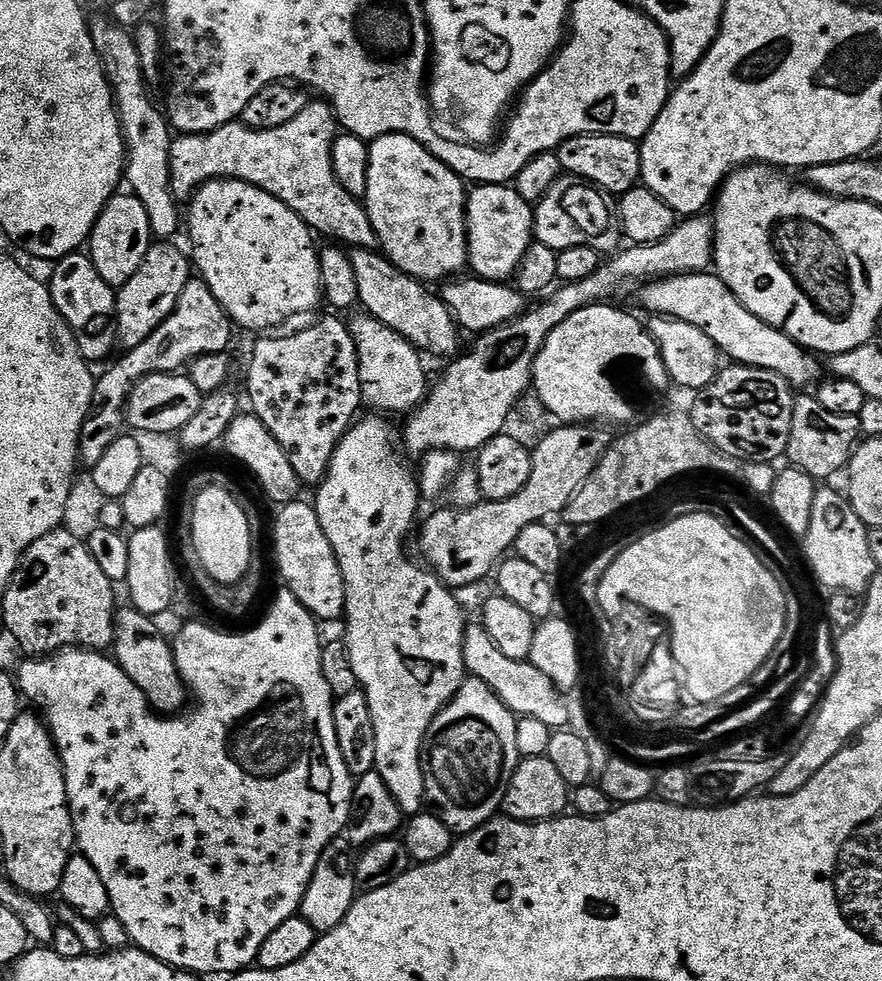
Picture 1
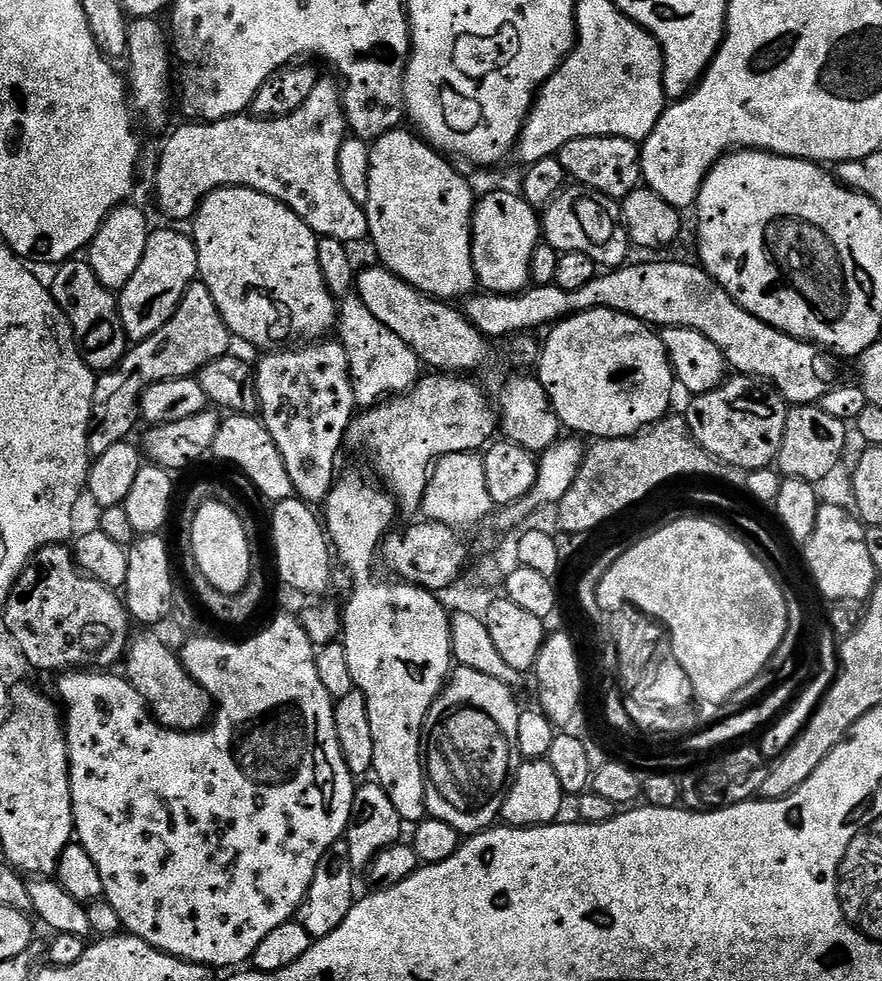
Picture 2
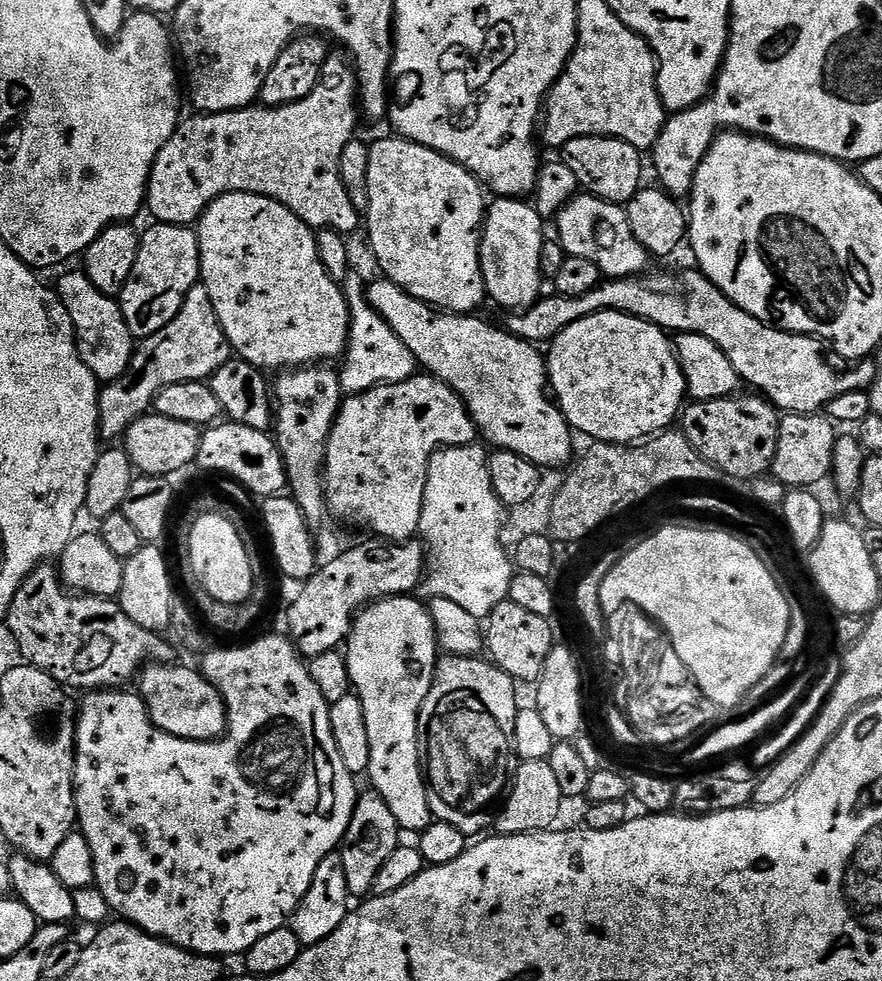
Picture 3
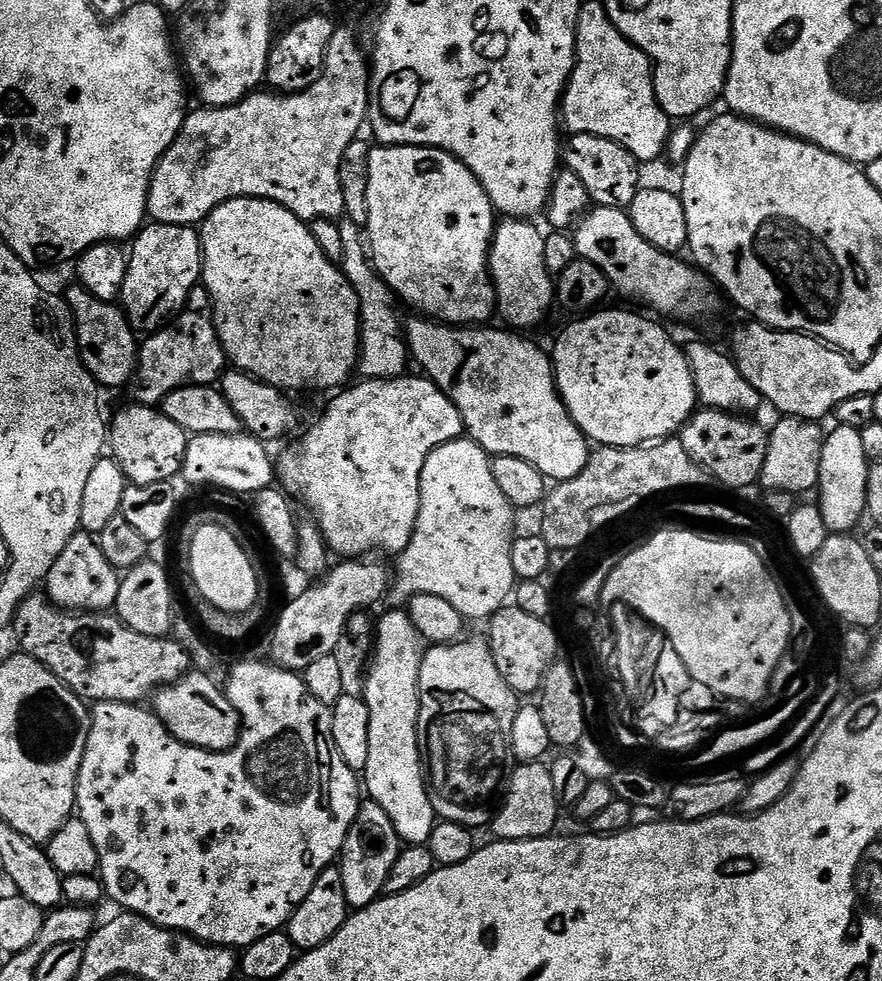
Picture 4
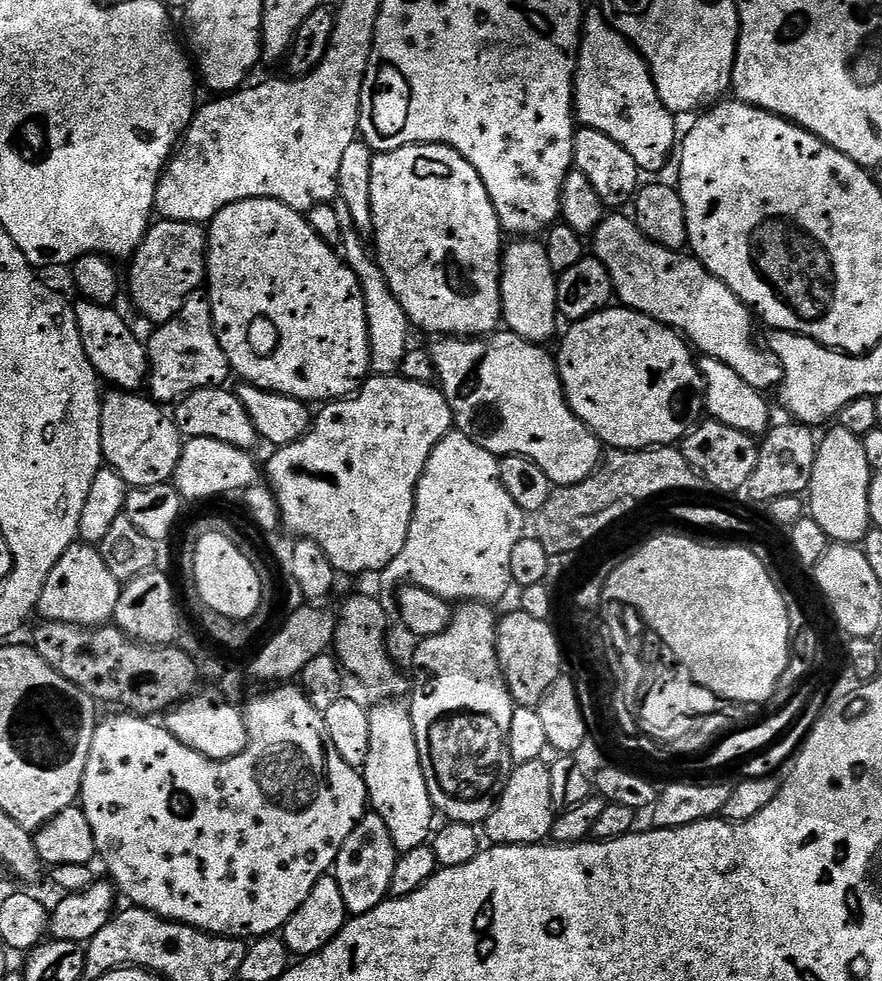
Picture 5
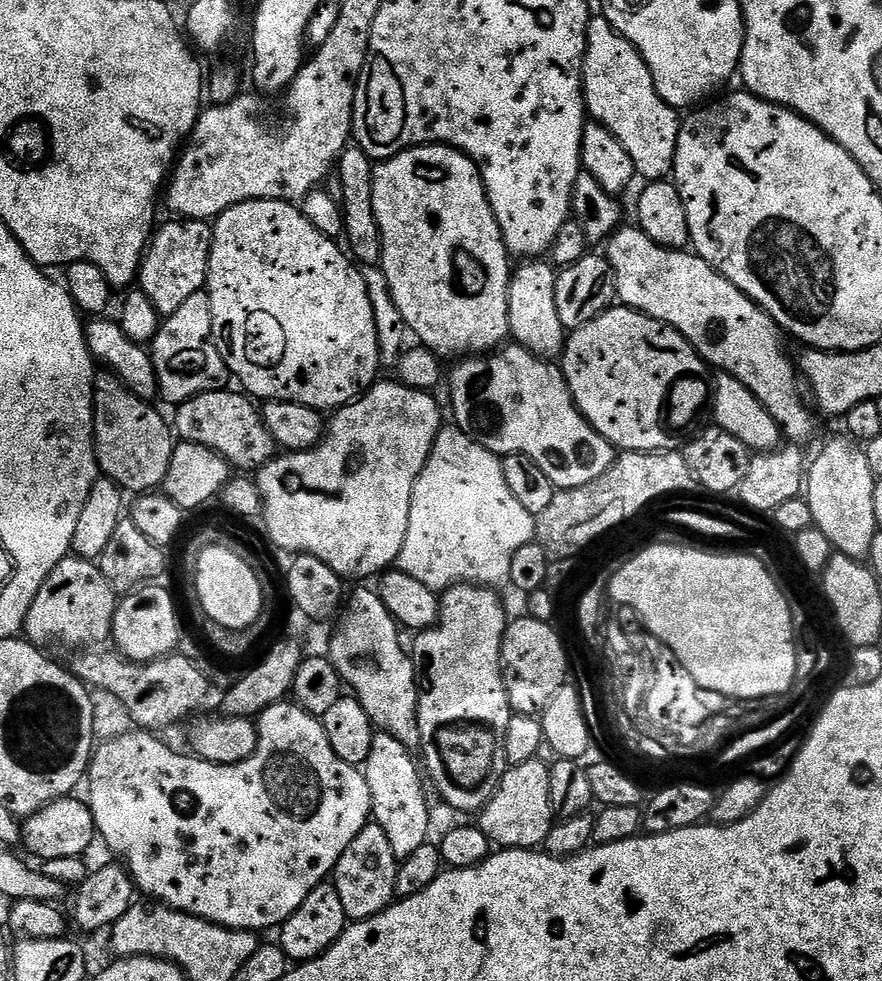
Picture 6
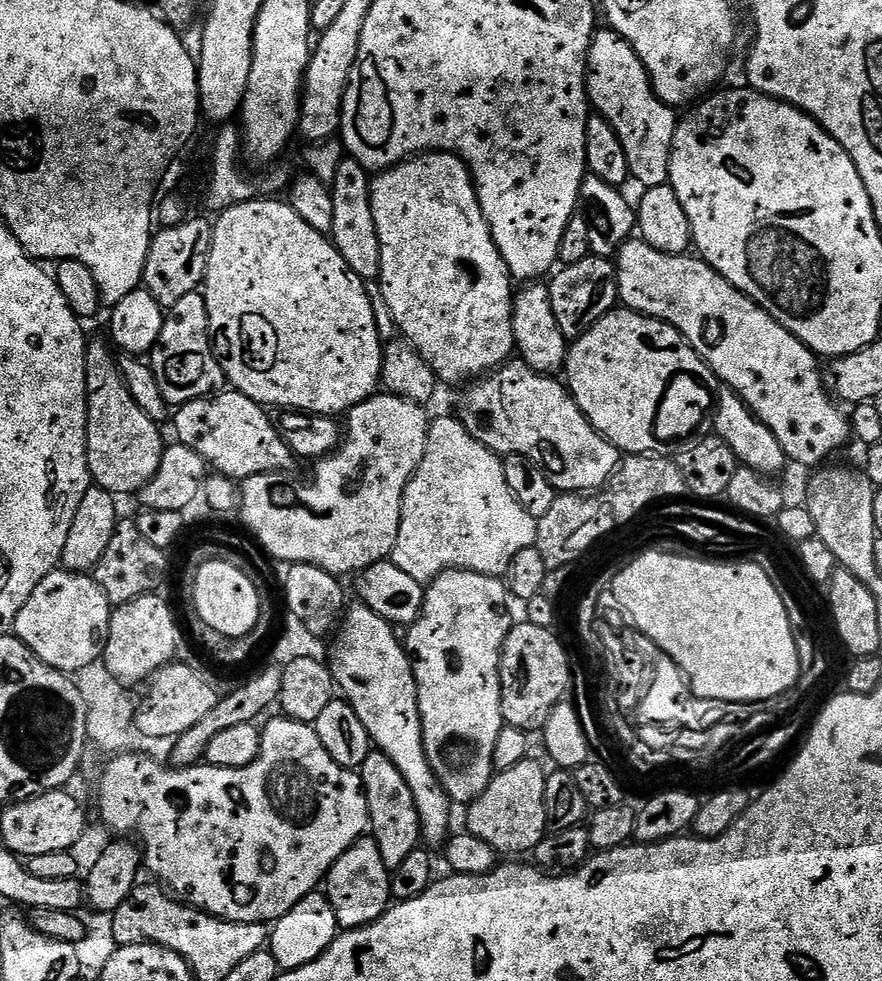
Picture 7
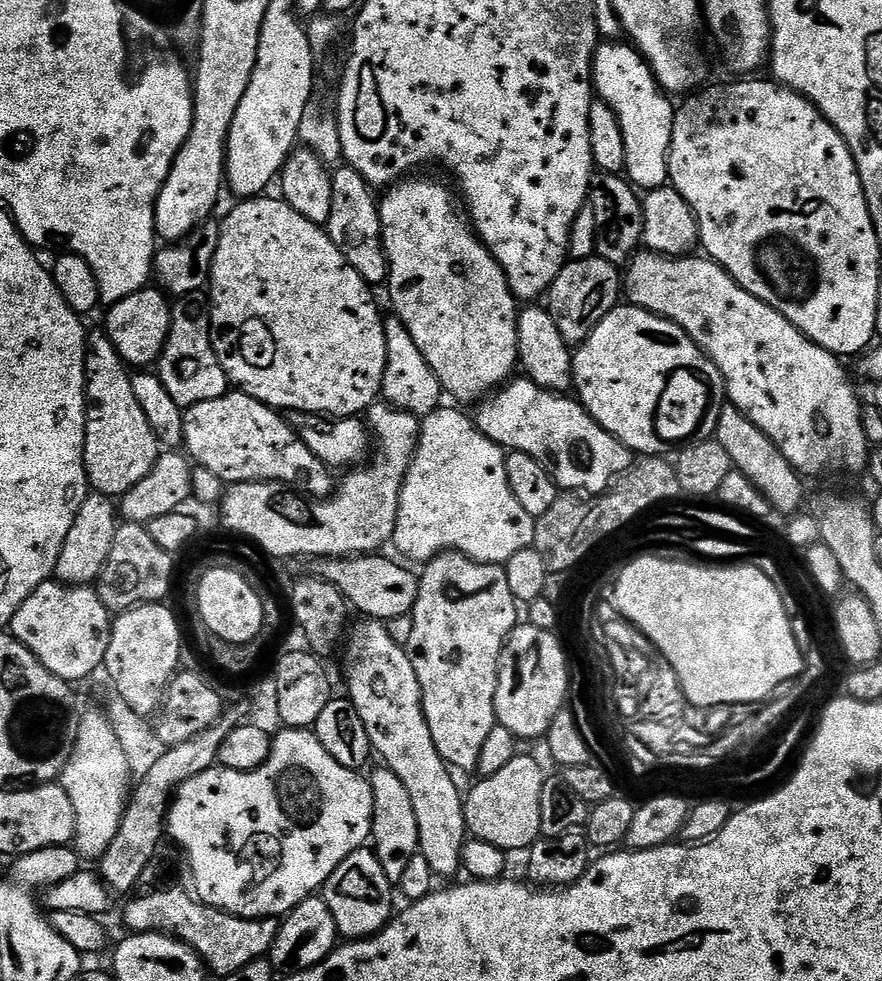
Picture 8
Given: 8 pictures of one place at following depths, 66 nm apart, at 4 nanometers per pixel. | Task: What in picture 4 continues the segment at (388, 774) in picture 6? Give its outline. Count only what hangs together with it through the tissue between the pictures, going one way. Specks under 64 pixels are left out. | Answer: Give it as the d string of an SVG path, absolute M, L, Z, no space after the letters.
M385 611L385 616L378 620L374 628L374 647L372 665L368 668L368 677L364 680L362 695L370 710L370 758L362 773L362 784L366 789L367 799L372 800L394 822L398 838L408 846L427 845L430 834L436 829L438 817L428 797L424 762L420 754L420 743L416 737L416 719L420 713L420 671L422 658L426 651L426 641L407 611Z

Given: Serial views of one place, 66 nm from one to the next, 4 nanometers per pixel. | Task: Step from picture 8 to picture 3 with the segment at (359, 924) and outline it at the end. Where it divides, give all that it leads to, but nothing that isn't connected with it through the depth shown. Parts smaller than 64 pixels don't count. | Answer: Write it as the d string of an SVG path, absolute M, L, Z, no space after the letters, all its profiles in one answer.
M375 790L367 791L361 791L356 797L356 809L344 835L347 843L343 845L342 851L339 853L342 858L342 866L346 866L346 884L349 897L352 898L364 898L371 893L374 878L378 878L378 870L382 870L386 858L390 858L390 854L394 854L394 850L399 848L402 843L402 830L394 818L394 814L390 812L390 806L386 806L386 802L382 802L382 798Z

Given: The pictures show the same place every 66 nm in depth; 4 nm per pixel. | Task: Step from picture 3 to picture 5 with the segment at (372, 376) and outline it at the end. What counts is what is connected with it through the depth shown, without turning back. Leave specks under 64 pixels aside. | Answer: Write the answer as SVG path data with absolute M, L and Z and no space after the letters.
M340 195L331 202L337 221L341 223L341 243L342 258L348 264L359 284L363 288L363 298L366 302L368 341L371 344L371 371L375 375L395 375L406 356L408 338L412 334L412 327L405 311L402 310L401 303L394 298L393 291L385 280L385 274L381 270L379 263L373 258L364 246L363 236L354 226L346 200Z

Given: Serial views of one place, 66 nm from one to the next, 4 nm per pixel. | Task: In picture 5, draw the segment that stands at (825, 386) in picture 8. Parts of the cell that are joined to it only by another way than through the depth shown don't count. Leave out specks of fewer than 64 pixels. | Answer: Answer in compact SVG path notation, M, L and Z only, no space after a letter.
M624 214L605 215L598 230L590 237L591 251L592 248L596 251L593 252L595 259L600 260L610 274L615 299L625 308L632 308L635 312L654 318L659 324L676 329L697 353L726 362L726 366L730 366L730 370L735 370L741 378L746 378L750 386L761 390L775 389L782 375L780 364L771 352L756 345L752 337L754 316L748 305L743 304L718 277L705 270L695 256L654 243L646 238L646 234L642 234L631 215L620 215Z

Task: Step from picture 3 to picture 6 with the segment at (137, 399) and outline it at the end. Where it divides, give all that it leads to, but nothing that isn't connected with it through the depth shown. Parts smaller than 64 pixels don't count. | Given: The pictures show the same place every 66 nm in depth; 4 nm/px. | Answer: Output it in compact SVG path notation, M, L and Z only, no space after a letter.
M207 291L190 294L190 298L174 310L174 314L166 317L157 328L155 338L150 341L150 355L158 378L159 395L165 396L172 406L185 404L198 394L218 392L229 387L228 367L212 340L212 311Z

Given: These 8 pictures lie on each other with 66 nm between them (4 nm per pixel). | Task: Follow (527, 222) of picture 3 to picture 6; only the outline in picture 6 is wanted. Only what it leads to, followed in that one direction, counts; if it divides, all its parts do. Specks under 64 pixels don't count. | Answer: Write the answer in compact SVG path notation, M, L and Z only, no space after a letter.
M532 258L520 269L511 273L508 282L508 330L511 339L530 350L535 356L556 358L563 353L566 329L558 318L558 306L554 306L554 286L557 269L540 258Z

